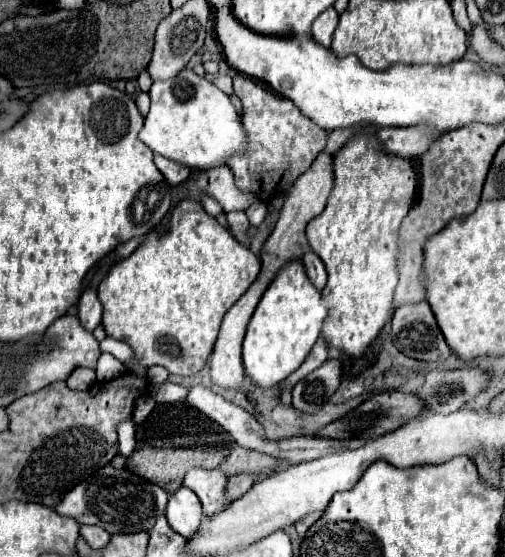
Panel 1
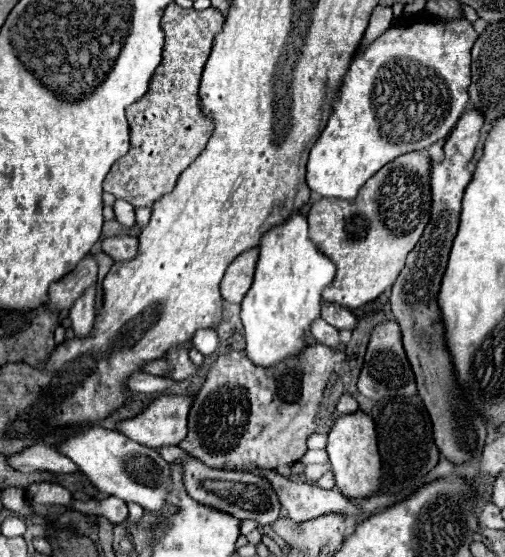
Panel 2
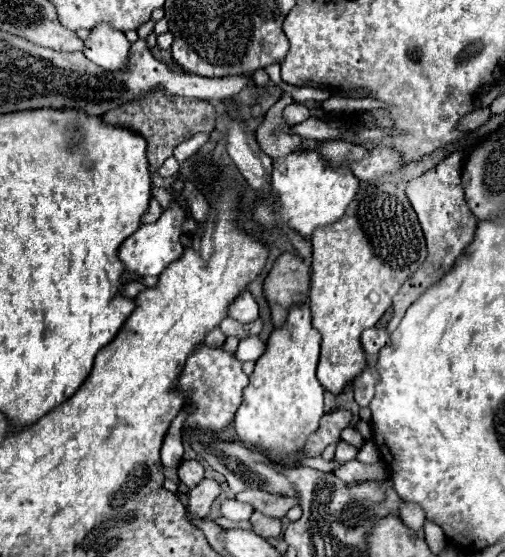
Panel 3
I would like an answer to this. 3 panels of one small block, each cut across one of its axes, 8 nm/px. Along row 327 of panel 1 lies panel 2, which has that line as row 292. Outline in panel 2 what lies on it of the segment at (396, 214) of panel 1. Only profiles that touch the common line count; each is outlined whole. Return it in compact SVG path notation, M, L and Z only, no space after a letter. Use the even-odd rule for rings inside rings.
M408 152L376 172L352 200L322 198L308 212L310 240L336 264L334 282L324 288L322 300L344 308L360 308L390 290L408 252L420 240L430 220L430 158L426 152Z

